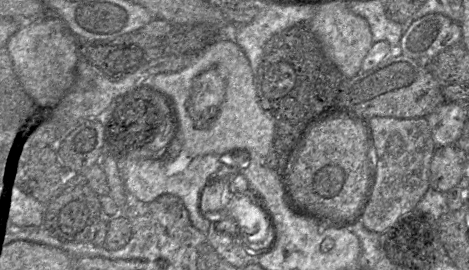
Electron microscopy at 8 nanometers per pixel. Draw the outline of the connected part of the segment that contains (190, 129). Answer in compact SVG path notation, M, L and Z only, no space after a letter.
M232 39L217 40L182 70L159 73L143 84L158 90L174 105L180 124L178 138L191 159L234 151L246 151L249 159L264 159L273 149L274 119L261 108L249 61Z

